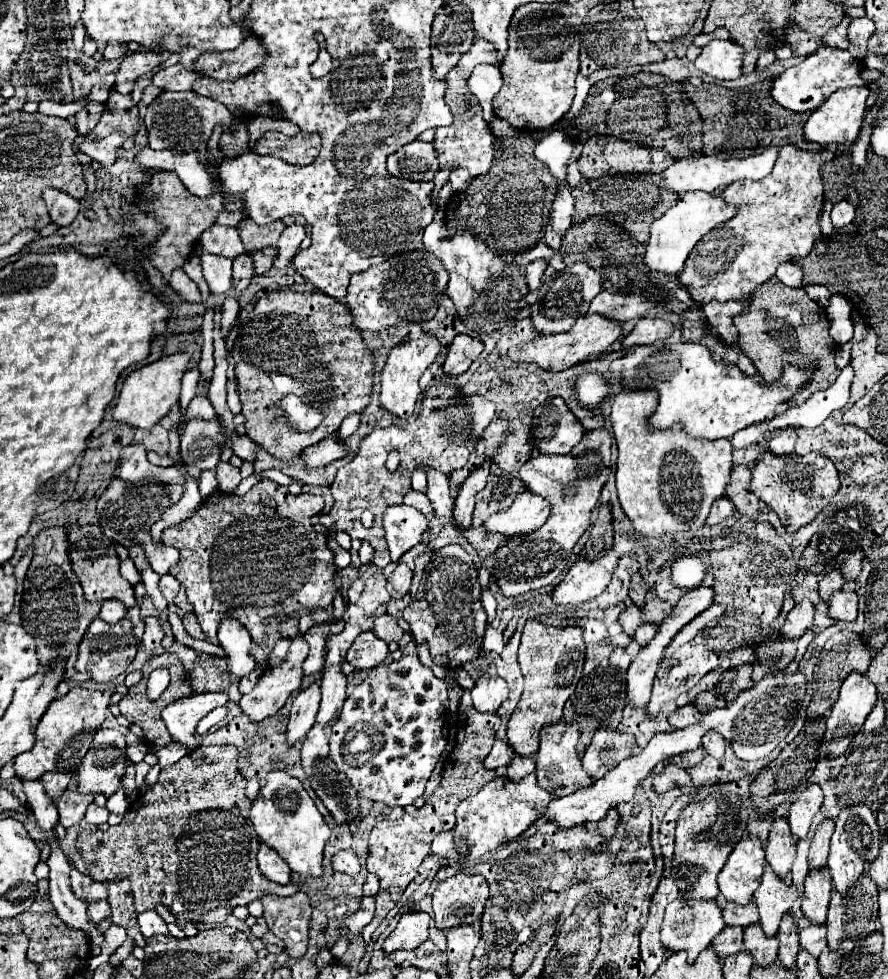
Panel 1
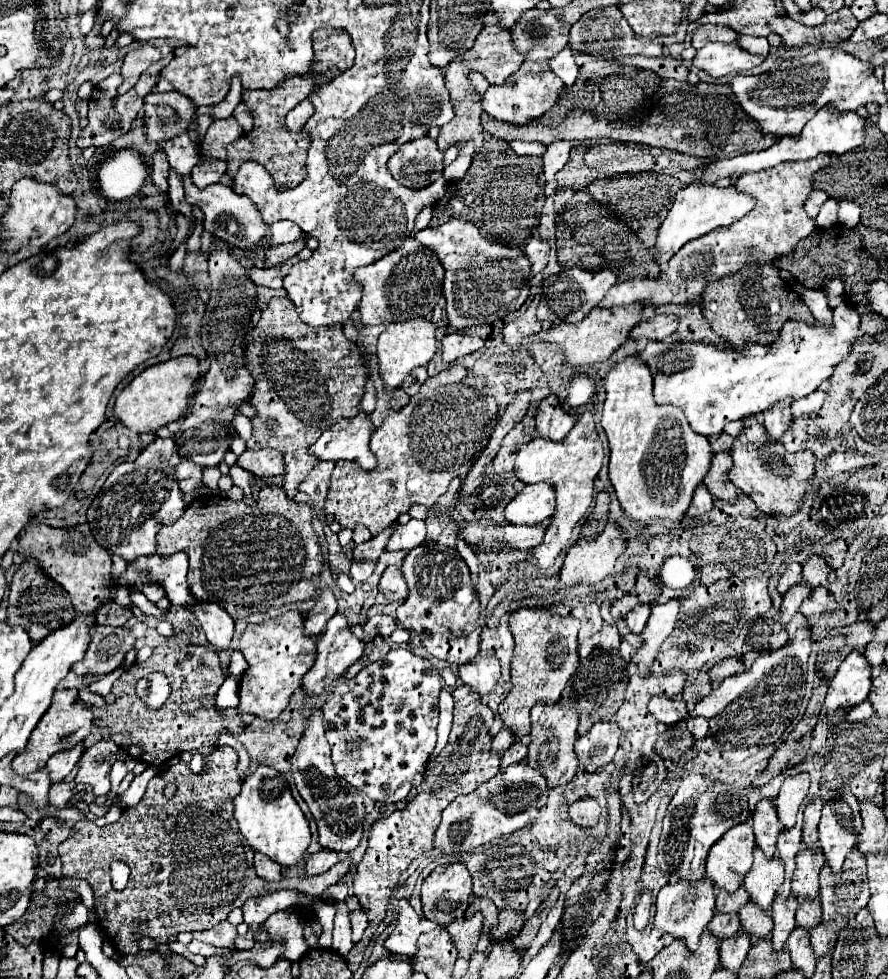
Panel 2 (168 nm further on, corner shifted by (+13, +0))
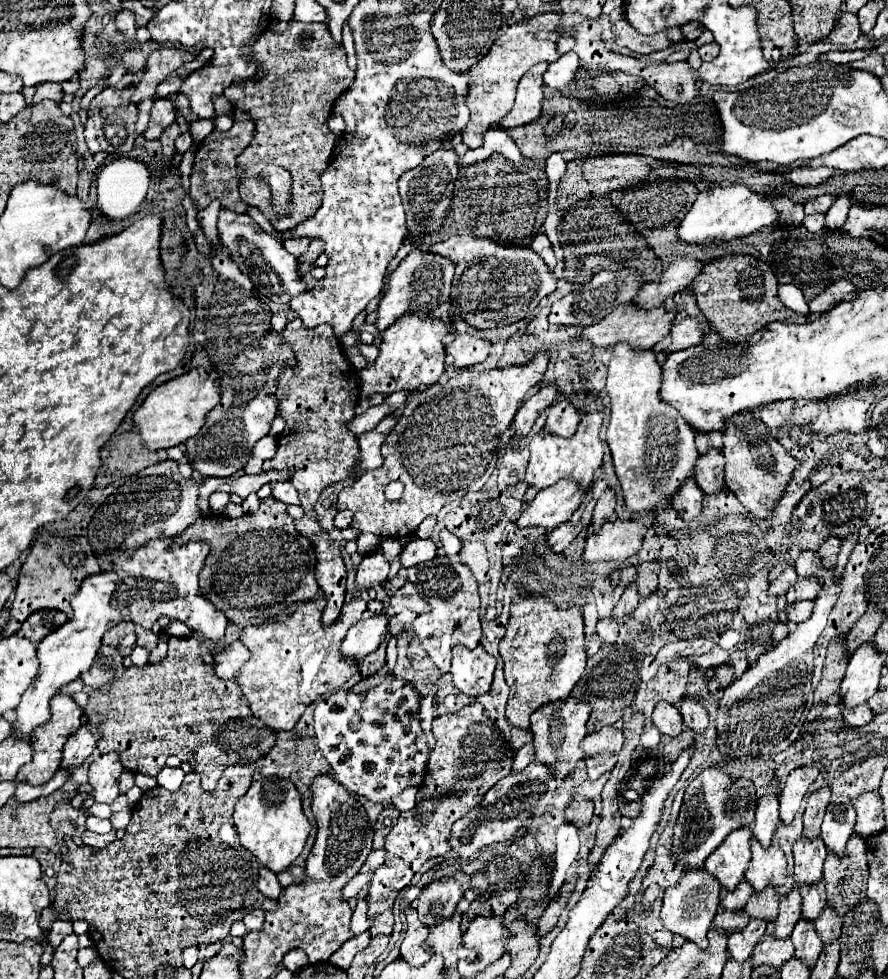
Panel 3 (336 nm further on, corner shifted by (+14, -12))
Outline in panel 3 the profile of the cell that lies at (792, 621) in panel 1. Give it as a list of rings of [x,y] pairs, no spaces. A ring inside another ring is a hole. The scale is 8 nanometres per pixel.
[[[815,576],[799,578],[797,584],[793,584],[793,588],[789,588],[789,592],[787,592],[787,602],[793,604],[793,602],[797,602],[797,600],[813,600],[819,590],[821,590],[821,582],[819,582]]]

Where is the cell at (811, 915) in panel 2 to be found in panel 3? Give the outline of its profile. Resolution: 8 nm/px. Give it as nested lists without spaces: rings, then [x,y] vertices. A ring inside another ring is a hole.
[[[819,880],[817,884],[807,888],[807,894],[803,896],[803,916],[807,920],[815,920],[825,906],[825,882]]]

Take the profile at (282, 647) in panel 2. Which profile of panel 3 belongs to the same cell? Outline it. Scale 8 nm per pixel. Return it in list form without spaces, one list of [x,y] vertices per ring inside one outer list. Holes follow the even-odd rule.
[[[359,596],[351,598],[343,606],[341,616],[335,620],[335,624],[329,624],[329,626],[321,624],[323,608],[325,608],[325,598],[323,600],[311,600],[311,602],[301,604],[289,618],[285,618],[281,622],[251,624],[251,626],[245,626],[243,632],[241,632],[241,642],[249,648],[251,658],[237,672],[237,682],[239,682],[245,698],[251,704],[253,716],[261,718],[273,730],[293,730],[293,726],[299,722],[301,714],[305,712],[305,708],[313,700],[317,700],[325,692],[341,688],[361,666],[359,660],[349,660],[347,656],[341,656],[339,646],[341,646],[341,640],[345,638],[345,632],[357,620],[361,620],[361,614],[367,610],[367,602],[363,598],[359,598]]]

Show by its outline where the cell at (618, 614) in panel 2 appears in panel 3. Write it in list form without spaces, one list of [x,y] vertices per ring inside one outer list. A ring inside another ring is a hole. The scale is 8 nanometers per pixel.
[[[631,584],[631,586],[625,588],[625,592],[623,592],[623,596],[621,596],[621,602],[619,602],[617,608],[615,608],[617,616],[623,616],[623,614],[633,612],[635,606],[637,606],[637,602],[639,602],[639,592],[637,592],[637,586]]]

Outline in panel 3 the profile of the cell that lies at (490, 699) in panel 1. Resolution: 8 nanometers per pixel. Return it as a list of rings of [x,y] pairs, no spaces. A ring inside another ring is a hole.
[[[457,644],[453,648],[451,676],[455,686],[463,694],[471,698],[487,694],[493,682],[493,670],[495,670],[495,658],[489,652],[485,652],[483,646],[469,650],[463,644]]]

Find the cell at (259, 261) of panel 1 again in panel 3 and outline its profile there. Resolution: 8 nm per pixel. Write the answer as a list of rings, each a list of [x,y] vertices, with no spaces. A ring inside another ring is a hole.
[[[311,240],[311,246],[309,246],[307,254],[303,254],[299,258],[299,262],[311,262],[313,264],[323,254],[323,250],[325,250],[325,242],[323,240]]]

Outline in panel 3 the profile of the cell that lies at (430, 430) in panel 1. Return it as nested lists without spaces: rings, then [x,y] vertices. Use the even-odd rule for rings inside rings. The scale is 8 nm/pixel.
[[[537,352],[529,362],[519,366],[505,366],[493,368],[485,372],[477,370],[459,370],[447,382],[437,382],[427,390],[421,390],[407,398],[403,416],[395,424],[393,432],[387,436],[381,452],[383,452],[383,466],[369,474],[363,474],[355,480],[351,488],[341,490],[339,494],[339,510],[349,508],[353,516],[351,528],[359,532],[373,532],[381,538],[403,538],[417,530],[417,526],[431,514],[437,514],[445,504],[463,498],[467,492],[477,492],[485,486],[485,478],[489,472],[495,472],[497,452],[501,448],[501,434],[513,422],[513,416],[521,408],[523,400],[533,392],[533,388],[543,380],[549,366],[549,354]],[[391,480],[405,482],[405,494],[397,502],[389,502],[385,498],[385,486]]]

